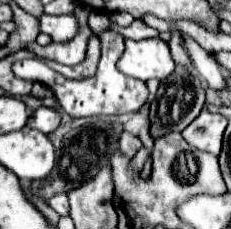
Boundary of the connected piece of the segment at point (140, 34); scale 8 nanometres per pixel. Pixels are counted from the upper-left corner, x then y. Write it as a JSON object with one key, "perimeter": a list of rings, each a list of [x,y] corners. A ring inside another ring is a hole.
{"perimeter":[[[134,21],[130,27],[126,27],[126,29],[122,29],[122,27],[118,27],[118,25],[112,25],[112,29],[114,31],[118,31],[120,35],[124,35],[126,39],[148,39],[148,37],[158,37],[160,35],[160,31],[158,29],[152,29],[152,27],[148,27],[144,21]]]}

